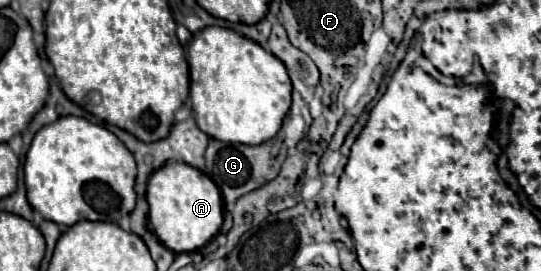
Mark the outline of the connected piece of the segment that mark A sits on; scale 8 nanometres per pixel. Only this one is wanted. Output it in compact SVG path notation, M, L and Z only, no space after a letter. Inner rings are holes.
M182 161L162 165L150 175L146 201L150 205L150 225L158 239L174 253L190 253L206 245L222 227L222 195L214 181L200 169Z

